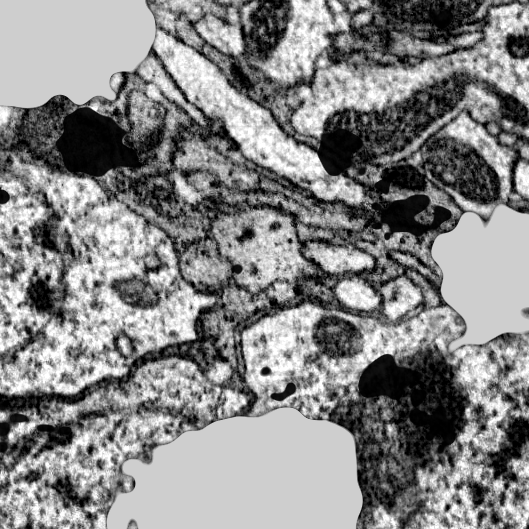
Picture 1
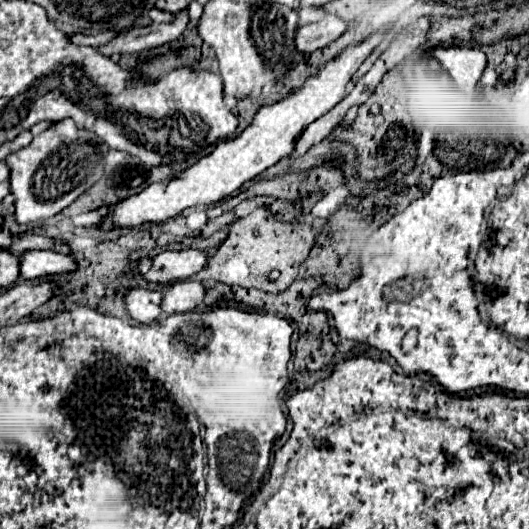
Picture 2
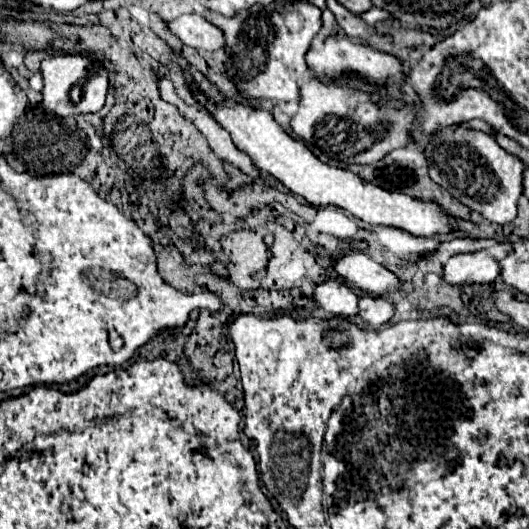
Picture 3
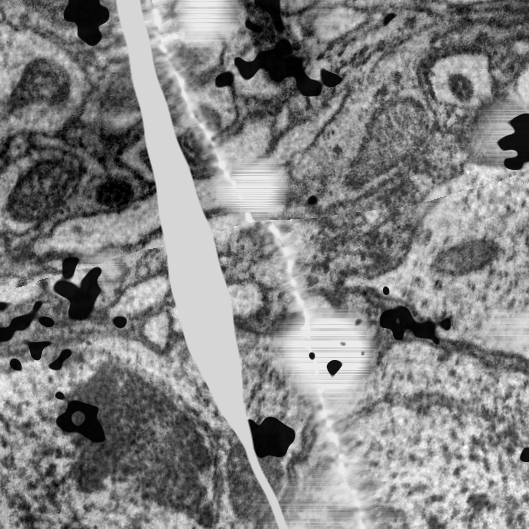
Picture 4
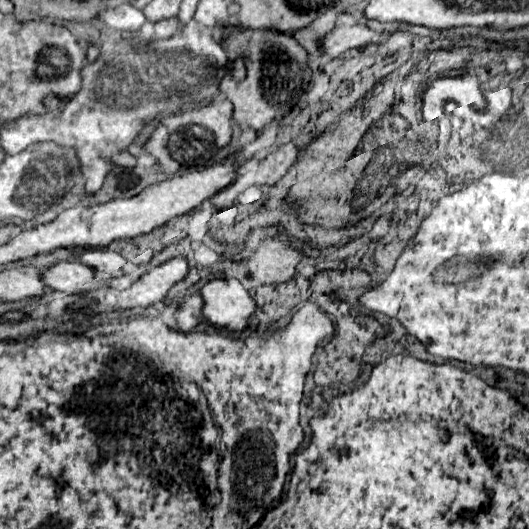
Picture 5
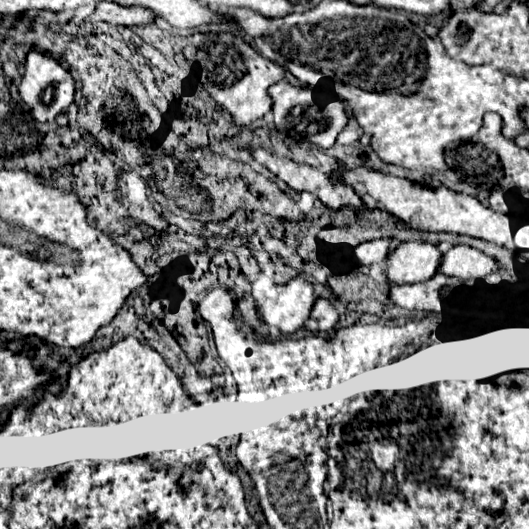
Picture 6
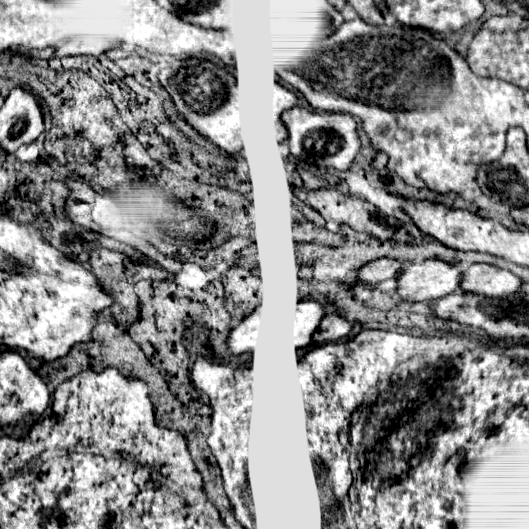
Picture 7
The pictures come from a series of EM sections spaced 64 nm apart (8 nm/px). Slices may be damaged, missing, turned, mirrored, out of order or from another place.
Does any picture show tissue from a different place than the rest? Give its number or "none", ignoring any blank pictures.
none

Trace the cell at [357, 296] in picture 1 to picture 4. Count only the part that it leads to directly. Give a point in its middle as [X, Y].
[240, 300]

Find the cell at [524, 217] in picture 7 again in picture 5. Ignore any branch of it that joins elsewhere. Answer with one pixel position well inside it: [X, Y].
[0, 236]

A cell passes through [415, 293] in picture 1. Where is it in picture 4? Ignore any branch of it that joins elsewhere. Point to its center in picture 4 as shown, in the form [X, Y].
[158, 330]

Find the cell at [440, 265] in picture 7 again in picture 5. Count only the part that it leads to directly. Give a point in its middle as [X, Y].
[68, 277]

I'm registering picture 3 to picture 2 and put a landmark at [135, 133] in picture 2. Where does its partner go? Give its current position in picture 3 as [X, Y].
[393, 133]

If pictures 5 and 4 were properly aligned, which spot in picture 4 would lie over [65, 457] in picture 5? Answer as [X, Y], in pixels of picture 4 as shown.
[57, 472]

